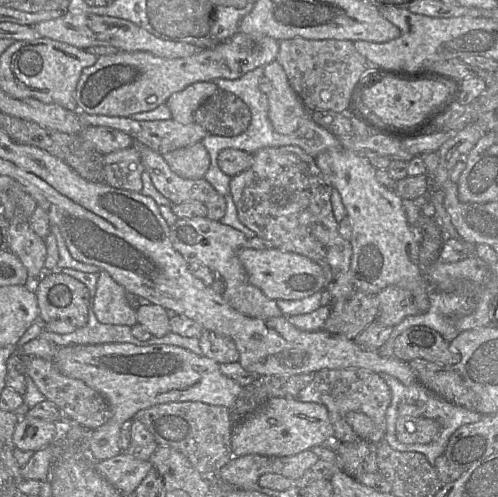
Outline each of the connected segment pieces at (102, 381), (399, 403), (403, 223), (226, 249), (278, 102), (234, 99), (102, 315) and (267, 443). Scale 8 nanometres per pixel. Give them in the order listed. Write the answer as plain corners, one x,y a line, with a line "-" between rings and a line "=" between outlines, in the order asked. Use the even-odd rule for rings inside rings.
37,337
19,349
28,356
52,361
63,375
83,381
107,399
112,417
89,434
88,455
93,461
110,459
122,453
120,430
140,410
157,404
185,401
200,401
229,409
242,390
240,384
221,373
214,360
172,345
143,347
108,343
57,346
=
380,374
380,376
383,378
391,392
391,402
385,414
385,431
387,433
386,442
392,449
399,452
418,452
423,454
433,466
435,460
444,454
447,443
455,430
462,425
477,422
482,416
476,411
467,410
437,396
418,382
405,386
397,378
391,375
-
400,416
412,416
417,418
425,417
438,420
442,426
441,432
433,441
428,444
400,443
396,437
396,421
=
348,149
327,150
314,160
325,179
339,191
351,220
350,271
355,290
377,295
388,286
398,286
411,292
419,313
427,312
430,286
419,265
420,235
408,223
403,199
377,180
377,169
363,155
=
205,217
177,218
169,227
172,245
188,263
201,263
210,268
225,283
224,299
239,313
252,318
267,319
283,315
276,300
268,298
258,287
249,283
238,252
247,240
239,230
=
277,61
264,66
264,77
268,78
272,85
270,92
267,94
269,120
276,132
280,134
291,134
298,129
300,120
309,111
291,87
283,67
=
218,89
198,107
193,119
208,134
234,137
247,130
251,122
251,112
241,98
=
104,270
98,272
93,312
100,323
134,326
136,312
127,302
126,290
=
277,397
268,400
248,417
236,421
231,435
231,451
233,456
292,456
325,445
332,441
333,435
328,410
324,405
302,402
296,398

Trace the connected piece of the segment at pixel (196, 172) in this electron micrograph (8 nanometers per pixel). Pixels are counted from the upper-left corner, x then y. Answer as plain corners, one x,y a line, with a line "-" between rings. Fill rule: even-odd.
201,141
162,156
171,170
185,179
203,178
210,166
209,153

